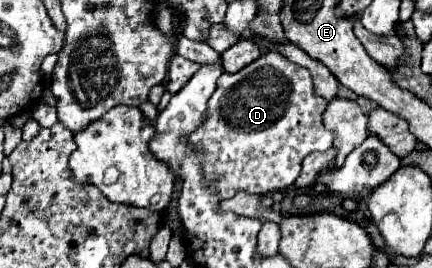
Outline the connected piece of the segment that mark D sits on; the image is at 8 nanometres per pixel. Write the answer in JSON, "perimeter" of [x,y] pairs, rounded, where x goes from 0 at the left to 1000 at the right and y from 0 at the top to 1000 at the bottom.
{"perimeter":[[[623,190],[613,205],[604,205],[595,228],[586,228],[576,250],[563,250],[558,265],[549,272],[516,272],[502,302],[502,332],[493,347],[493,362],[484,369],[484,429],[479,429],[479,451],[442,504],[442,526],[451,541],[465,549],[461,578],[465,578],[465,601],[470,601],[470,631],[475,631],[475,660],[479,668],[502,668],[502,713],[516,743],[530,743],[530,735],[544,735],[553,713],[567,713],[567,720],[595,720],[595,728],[609,728],[609,720],[623,720],[623,713],[641,713],[641,705],[660,705],[669,690],[683,683],[683,668],[692,660],[697,646],[697,601],[706,593],[706,578],[715,578],[720,563],[757,563],[771,534],[771,496],[757,489],[743,459],[743,429],[757,399],[757,377],[743,369],[729,340],[725,340],[725,302],[720,302],[720,280],[711,257],[674,235],[669,220],[660,220],[655,205],[637,198],[637,190]]]}

